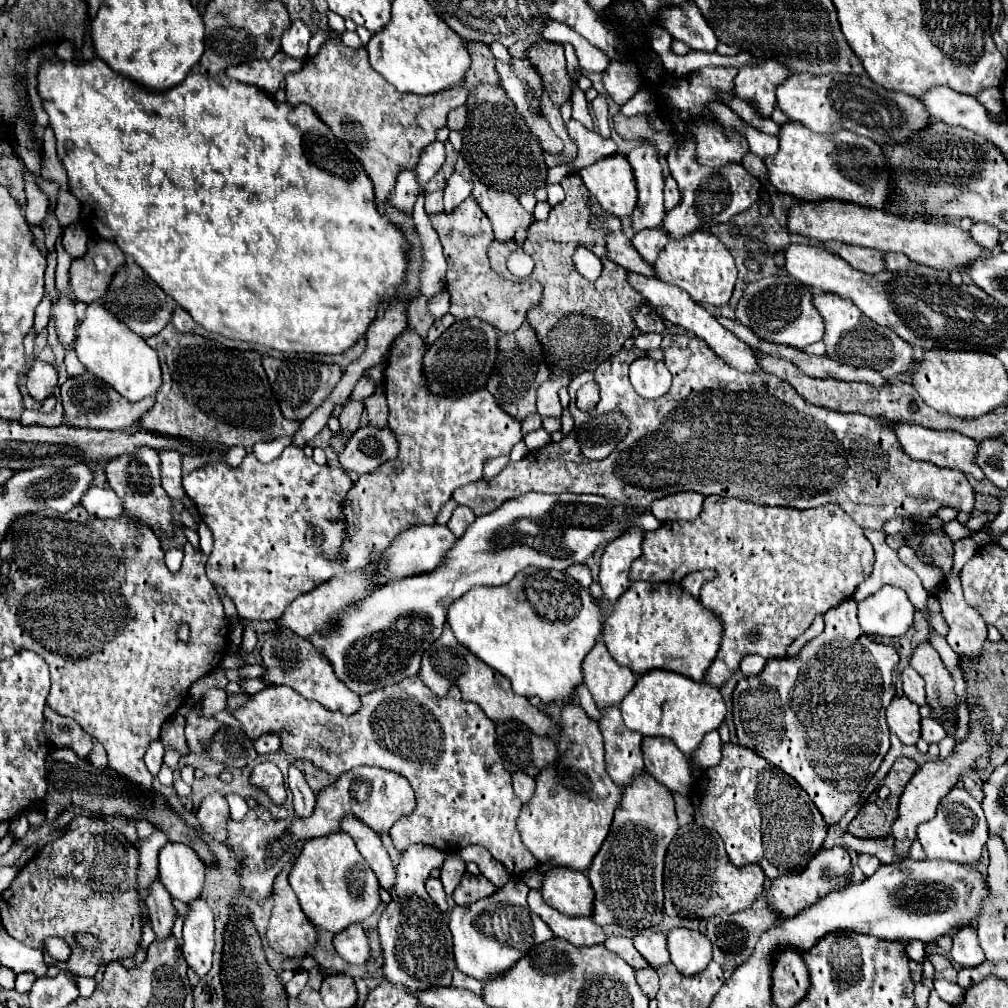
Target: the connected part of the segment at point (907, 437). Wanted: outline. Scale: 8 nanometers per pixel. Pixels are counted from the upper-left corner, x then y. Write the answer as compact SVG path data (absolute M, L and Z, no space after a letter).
M874 416L874 420L880 426L892 428L892 432L896 432L896 440L900 440L904 452L916 460L924 460L924 462L932 462L936 466L946 466L946 468L956 468L964 474L972 474L976 480L984 480L985 475L980 466L974 464L974 454L978 450L976 440L966 438L958 432L938 432L938 430L928 430L922 428L920 424L894 424L892 420L884 420L882 416Z

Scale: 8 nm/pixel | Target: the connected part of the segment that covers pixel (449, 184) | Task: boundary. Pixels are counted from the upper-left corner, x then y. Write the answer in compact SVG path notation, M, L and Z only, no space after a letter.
M454 172L446 180L446 188L444 188L444 210L446 212L456 210L470 194L472 194L472 184L466 182L458 172Z

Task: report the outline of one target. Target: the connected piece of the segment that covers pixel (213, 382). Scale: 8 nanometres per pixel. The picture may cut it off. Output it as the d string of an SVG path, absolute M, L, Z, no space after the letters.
M168 324L160 334L146 338L146 344L160 354L164 382L156 394L156 404L140 418L140 426L144 430L186 440L208 440L244 448L254 446L256 442L270 442L280 436L292 436L298 430L300 424L286 420L278 408L278 402L270 396L270 386L258 350L242 348L222 336L202 338L194 332L182 334L176 332L172 324Z

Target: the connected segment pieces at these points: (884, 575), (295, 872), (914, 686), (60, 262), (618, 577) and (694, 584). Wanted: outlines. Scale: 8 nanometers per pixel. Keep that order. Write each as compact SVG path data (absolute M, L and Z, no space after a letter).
M862 528L862 532L874 546L876 562L874 562L874 570L872 570L870 578L856 588L852 598L856 602L860 602L866 596L870 596L872 592L876 592L878 588L892 584L892 586L902 588L908 594L916 611L927 612L928 592L923 587L920 578L916 576L916 572L898 560L898 552L888 548L888 544L884 540L884 532L876 532L870 528Z
M346 832L312 838L302 846L288 880L298 896L300 908L316 928L332 934L342 932L350 924L360 924L370 918L382 904L376 874L370 868L364 868L362 862L364 858Z
M906 668L902 672L902 688L904 688L904 696L908 696L908 700L912 700L918 706L926 706L924 680L920 678L920 674L914 668Z
M61 233L56 239L57 267L55 271L55 286L60 292L67 292L69 287L69 268L72 262L71 256L66 252L61 243Z
M630 530L604 548L598 582L602 586L606 600L616 602L630 586L628 570L630 570L630 564L642 554L640 544L642 544L642 532Z
M702 570L702 572L688 574L688 576L680 582L680 586L682 586L686 592L690 592L694 598L698 598L698 592L700 592L702 584L708 582L708 580L714 580L714 574L712 574L710 570Z

